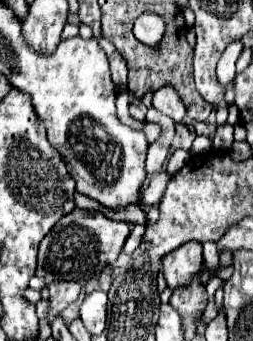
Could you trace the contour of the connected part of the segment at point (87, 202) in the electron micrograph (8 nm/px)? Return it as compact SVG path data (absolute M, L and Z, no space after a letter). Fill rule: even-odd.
M74 194L74 204L76 204L76 208L90 208L90 210L104 210L104 212L112 212L112 214L116 214L114 210L106 210L104 206L100 206L98 202L94 202L94 200L90 200L90 198L86 198L84 194Z

